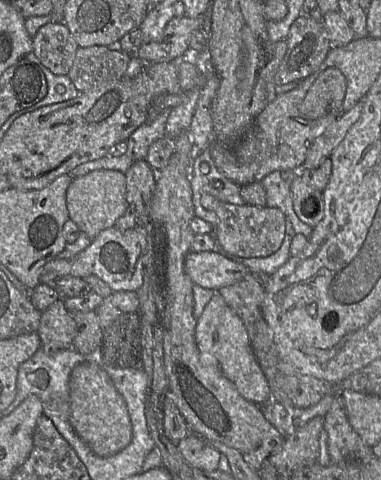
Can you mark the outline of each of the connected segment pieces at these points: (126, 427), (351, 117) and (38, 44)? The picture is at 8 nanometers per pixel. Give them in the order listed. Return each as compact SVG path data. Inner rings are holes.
M85 362L71 371L69 379L70 422L77 435L100 457L122 451L132 440L132 424L122 395L98 365Z
M360 101L319 134L309 145L303 168L318 168L326 158L329 158L352 125L360 118L362 109L363 103Z
M62 20L41 26L32 43L36 56L53 74L68 75L79 45Z

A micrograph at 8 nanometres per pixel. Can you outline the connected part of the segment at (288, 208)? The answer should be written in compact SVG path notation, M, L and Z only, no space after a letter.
M274 171L266 175L261 181L266 190L266 206L279 208L298 234L303 234L308 239L313 228L302 222L293 209L290 184L283 178L281 171Z

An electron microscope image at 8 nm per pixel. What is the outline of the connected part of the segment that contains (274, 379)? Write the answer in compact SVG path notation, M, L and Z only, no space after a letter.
M249 272L239 282L220 288L218 292L226 303L243 321L249 336L249 342L253 353L268 381L271 390L271 400L283 405L306 408L315 405L327 395L341 395L340 383L332 383L309 375L302 375L288 362L284 361L273 340L272 331L269 328L264 315L264 301L269 290L271 275L264 272Z

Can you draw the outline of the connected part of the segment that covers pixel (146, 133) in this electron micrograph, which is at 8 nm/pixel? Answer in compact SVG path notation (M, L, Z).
M166 108L160 112L153 122L140 125L128 138L128 149L123 155L119 157L104 156L83 163L67 175L75 179L100 169L118 170L125 174L135 162L146 160L152 143L165 137L165 127L171 110L171 108Z

